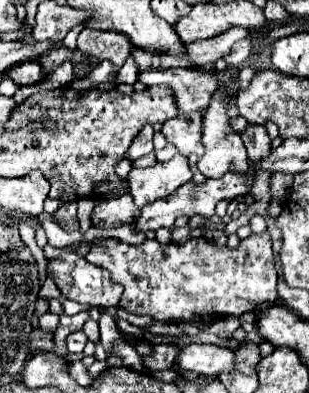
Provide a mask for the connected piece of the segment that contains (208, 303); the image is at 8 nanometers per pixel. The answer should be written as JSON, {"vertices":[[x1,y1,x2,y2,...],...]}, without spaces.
{"vertices":[[265,231,263,235,249,235,241,239,239,247,229,249,215,247,211,241,199,237,189,239,185,245,179,243,159,243,157,239,145,239,141,245,127,245,119,239,103,239,97,237,91,243,85,259,97,267,103,267,111,273,111,279,123,287,121,307,133,315,151,315,157,321,175,321,175,323,207,323,213,315,241,315,245,311,255,309,263,303,277,301,277,271,275,271,275,255,271,247,271,235]]}

